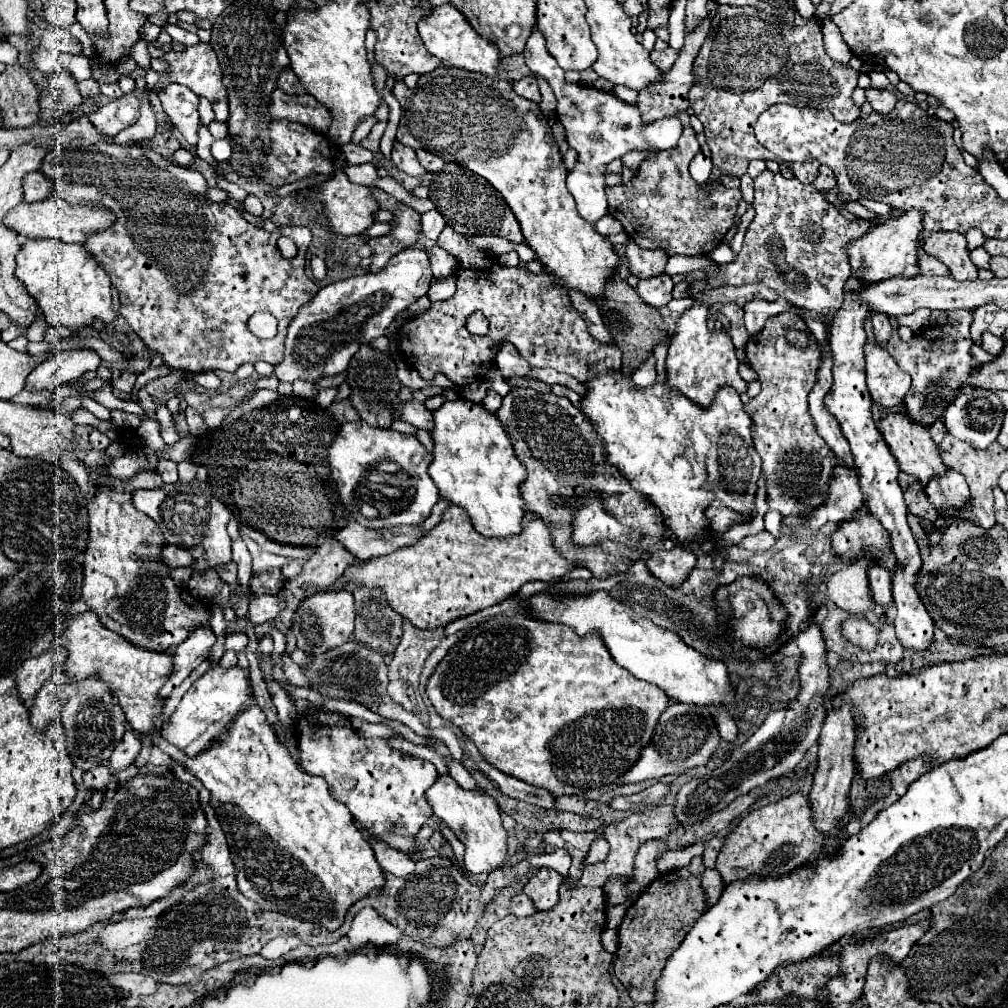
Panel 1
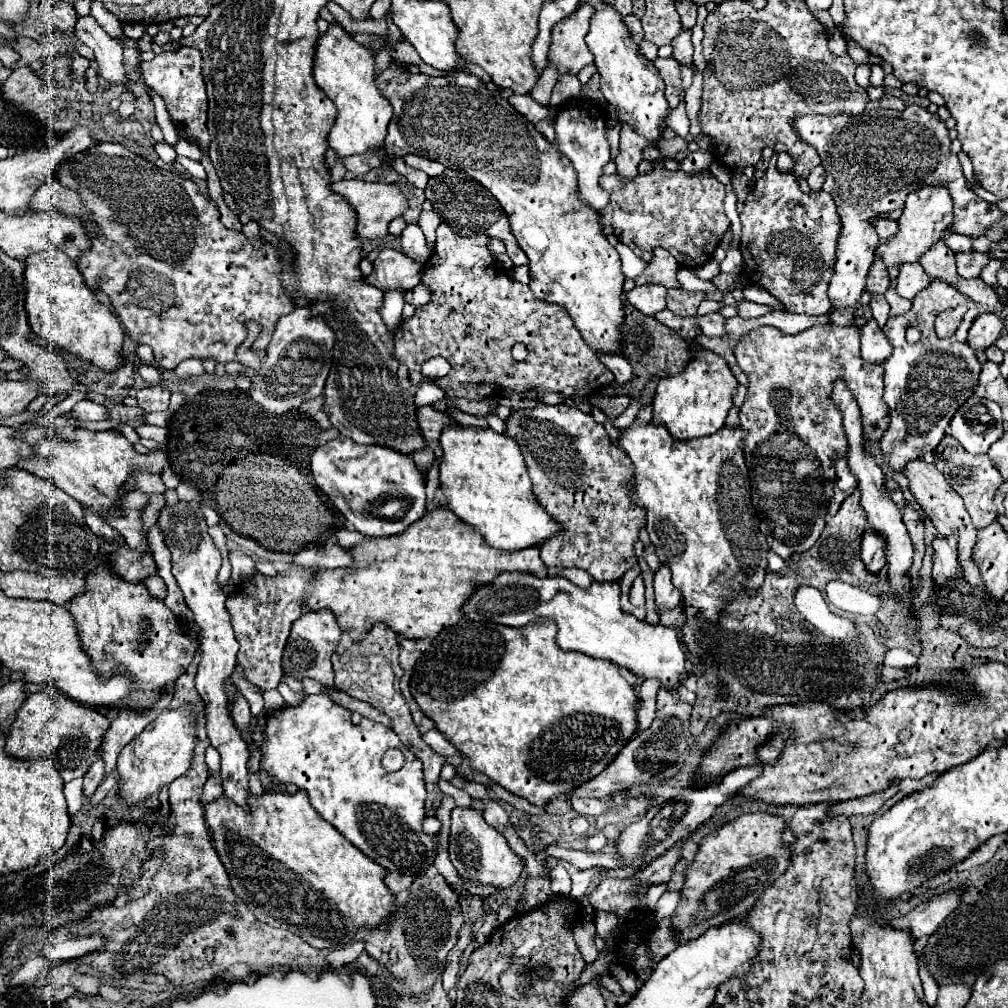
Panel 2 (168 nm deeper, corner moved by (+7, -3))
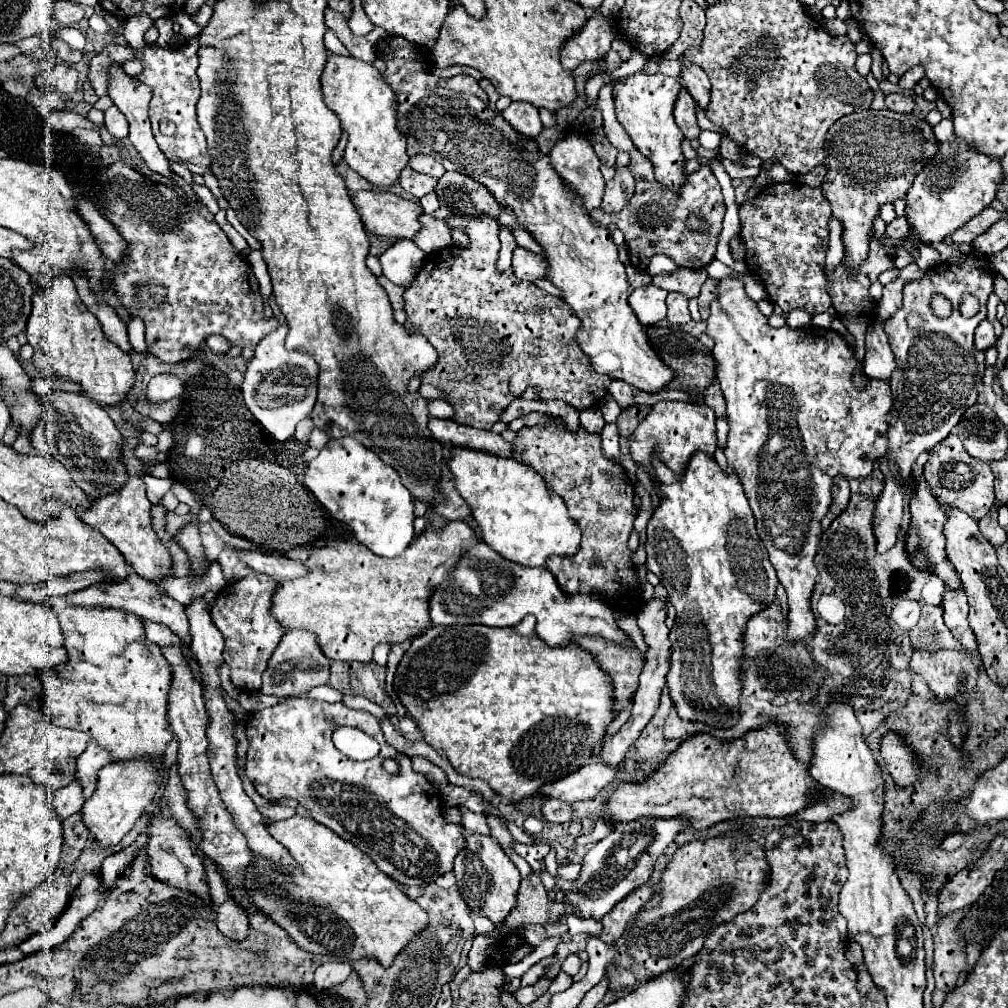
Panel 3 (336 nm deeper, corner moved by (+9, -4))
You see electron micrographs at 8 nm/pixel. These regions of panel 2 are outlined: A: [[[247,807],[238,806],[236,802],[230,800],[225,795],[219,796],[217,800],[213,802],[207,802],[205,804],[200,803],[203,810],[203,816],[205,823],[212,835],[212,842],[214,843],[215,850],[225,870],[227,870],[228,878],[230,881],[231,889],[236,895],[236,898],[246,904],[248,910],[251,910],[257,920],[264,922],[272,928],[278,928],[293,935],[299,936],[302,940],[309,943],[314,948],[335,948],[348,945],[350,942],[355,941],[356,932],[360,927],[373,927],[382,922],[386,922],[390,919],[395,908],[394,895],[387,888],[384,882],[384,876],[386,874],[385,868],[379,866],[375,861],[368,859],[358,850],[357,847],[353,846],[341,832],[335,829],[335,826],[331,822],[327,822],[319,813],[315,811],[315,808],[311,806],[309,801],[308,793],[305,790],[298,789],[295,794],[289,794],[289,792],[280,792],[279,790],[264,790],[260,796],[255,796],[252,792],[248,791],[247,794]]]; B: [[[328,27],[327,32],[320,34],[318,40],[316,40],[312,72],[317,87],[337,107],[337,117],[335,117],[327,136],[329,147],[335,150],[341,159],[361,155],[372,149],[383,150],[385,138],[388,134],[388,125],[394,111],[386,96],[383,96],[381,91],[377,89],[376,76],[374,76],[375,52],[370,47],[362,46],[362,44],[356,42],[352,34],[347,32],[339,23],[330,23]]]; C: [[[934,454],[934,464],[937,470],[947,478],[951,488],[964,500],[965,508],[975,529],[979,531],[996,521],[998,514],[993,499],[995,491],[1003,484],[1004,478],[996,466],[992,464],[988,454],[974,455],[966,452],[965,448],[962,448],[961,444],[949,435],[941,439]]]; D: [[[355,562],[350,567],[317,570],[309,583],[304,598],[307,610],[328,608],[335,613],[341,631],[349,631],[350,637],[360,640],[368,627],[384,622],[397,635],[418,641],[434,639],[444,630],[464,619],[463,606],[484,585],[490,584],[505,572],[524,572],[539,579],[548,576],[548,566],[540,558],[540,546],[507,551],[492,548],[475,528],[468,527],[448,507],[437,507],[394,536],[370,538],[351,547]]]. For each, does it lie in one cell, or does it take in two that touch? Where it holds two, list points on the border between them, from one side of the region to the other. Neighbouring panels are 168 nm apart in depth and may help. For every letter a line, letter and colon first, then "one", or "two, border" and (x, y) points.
A: one
B: one
C: one
D: one

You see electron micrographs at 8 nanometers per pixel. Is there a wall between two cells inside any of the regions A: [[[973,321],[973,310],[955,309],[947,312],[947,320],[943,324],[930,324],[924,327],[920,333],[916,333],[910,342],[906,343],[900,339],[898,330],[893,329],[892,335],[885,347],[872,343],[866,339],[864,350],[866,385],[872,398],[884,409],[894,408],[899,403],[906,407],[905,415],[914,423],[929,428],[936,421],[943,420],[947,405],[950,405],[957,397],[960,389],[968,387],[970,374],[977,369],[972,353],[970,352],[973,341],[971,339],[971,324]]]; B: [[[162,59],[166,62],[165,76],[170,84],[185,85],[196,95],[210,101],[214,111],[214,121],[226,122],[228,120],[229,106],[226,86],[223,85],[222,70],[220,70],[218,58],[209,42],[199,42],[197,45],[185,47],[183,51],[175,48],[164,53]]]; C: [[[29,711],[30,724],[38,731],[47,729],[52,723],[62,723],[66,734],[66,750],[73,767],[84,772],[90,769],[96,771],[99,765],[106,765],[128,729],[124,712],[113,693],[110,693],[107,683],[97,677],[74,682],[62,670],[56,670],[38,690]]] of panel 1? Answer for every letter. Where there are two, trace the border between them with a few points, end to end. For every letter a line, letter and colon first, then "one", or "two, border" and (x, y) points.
A: two, border (885, 347), (893, 360), (910, 377), (910, 386), (903, 397), (903, 401)
B: one
C: one

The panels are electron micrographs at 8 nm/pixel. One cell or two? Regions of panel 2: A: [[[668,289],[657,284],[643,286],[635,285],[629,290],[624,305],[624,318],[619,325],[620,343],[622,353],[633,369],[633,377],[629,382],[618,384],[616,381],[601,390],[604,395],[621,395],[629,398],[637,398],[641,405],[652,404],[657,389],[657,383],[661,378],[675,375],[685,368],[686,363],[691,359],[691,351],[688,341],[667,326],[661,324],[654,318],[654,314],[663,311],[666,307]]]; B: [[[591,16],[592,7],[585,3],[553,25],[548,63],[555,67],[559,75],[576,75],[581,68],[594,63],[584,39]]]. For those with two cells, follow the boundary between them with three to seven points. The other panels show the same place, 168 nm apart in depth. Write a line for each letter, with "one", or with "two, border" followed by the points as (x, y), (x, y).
A: two, border (626, 303), (630, 303), (642, 313), (653, 316)
B: one

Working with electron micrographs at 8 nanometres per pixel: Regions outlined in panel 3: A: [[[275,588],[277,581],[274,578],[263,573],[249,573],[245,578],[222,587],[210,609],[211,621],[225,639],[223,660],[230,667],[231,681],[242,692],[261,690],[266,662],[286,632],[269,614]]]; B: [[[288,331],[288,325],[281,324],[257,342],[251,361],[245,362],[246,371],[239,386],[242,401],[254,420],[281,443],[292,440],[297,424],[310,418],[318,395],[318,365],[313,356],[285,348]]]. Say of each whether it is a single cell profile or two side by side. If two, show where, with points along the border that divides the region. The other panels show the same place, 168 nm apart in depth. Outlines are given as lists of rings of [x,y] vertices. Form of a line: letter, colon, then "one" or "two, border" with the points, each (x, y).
A: one
B: one

